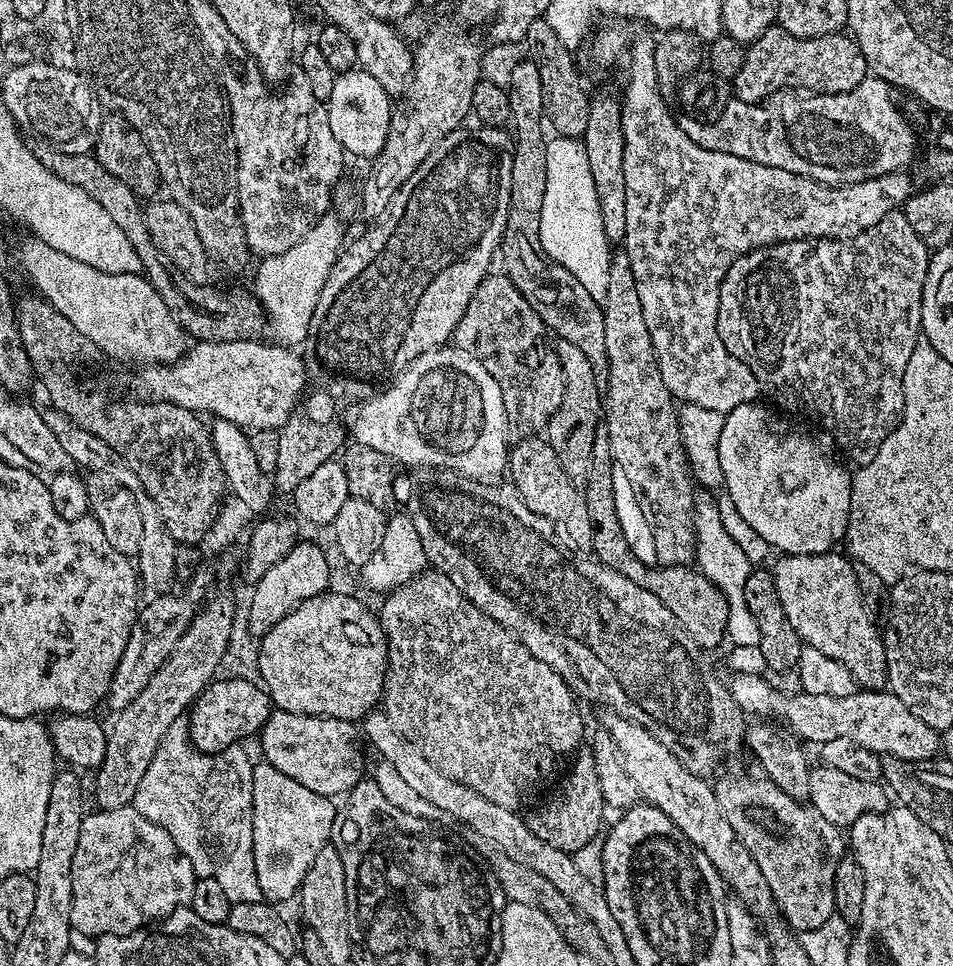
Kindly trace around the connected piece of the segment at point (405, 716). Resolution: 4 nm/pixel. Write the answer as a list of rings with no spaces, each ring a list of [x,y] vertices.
[[[435,568],[425,569],[414,579],[389,591],[385,596],[388,597],[385,598],[384,605],[378,608],[380,624],[388,637],[388,675],[384,681],[382,708],[387,712],[394,730],[397,730],[405,741],[419,749],[426,760],[444,776],[462,782],[464,786],[469,786],[482,798],[489,799],[497,806],[512,811],[521,809],[526,796],[553,770],[558,757],[570,753],[573,755],[581,747],[579,744],[584,734],[584,720],[576,704],[578,700],[573,689],[548,664],[534,657],[513,631],[490,618],[469,601],[449,574],[439,572]]]

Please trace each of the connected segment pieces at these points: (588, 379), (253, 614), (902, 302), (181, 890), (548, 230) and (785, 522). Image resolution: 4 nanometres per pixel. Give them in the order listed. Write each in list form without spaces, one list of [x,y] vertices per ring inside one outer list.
[[[557,339],[554,347],[562,366],[564,393],[562,406],[558,406],[548,423],[546,439],[554,454],[558,454],[558,462],[562,462],[562,470],[566,470],[566,478],[580,486],[592,472],[594,442],[602,424],[602,384],[594,374],[594,366],[590,366],[590,358],[586,358],[574,342]]]
[[[296,543],[290,550],[290,554],[286,554],[282,562],[270,566],[270,570],[251,589],[252,601],[248,604],[248,628],[256,638],[263,638],[275,624],[282,622],[282,618],[286,618],[286,614],[290,614],[302,602],[329,591],[328,579],[332,576],[332,568],[328,565],[327,554],[316,544],[304,543]]]
[[[888,210],[868,228],[857,231],[847,238],[805,238],[802,240],[781,240],[779,244],[766,244],[762,248],[753,248],[751,252],[738,257],[726,270],[726,278],[720,287],[718,298],[718,334],[722,338],[722,346],[734,358],[738,358],[758,378],[761,389],[768,392],[767,399],[777,409],[785,413],[801,412],[809,416],[816,424],[825,428],[823,431],[837,445],[844,447],[843,455],[853,460],[853,465],[869,464],[878,454],[882,442],[895,430],[904,413],[904,371],[906,362],[910,362],[910,354],[914,354],[916,341],[921,339],[920,319],[922,318],[922,294],[928,273],[930,250],[914,234],[910,222],[906,222],[903,211]]]
[[[134,806],[119,808],[113,812],[105,812],[103,810],[92,810],[87,813],[82,822],[82,830],[78,834],[78,850],[74,850],[74,894],[72,895],[72,926],[77,933],[80,932],[84,936],[92,936],[91,938],[99,938],[106,934],[118,934],[125,936],[131,932],[138,932],[147,929],[149,926],[162,922],[178,909],[191,905],[192,895],[194,894],[194,886],[198,879],[195,870],[192,868],[190,858],[186,858],[186,854],[182,854],[178,850],[178,846],[174,842],[174,838],[170,838],[170,834],[166,834],[166,830],[162,830],[162,826],[158,826],[154,822],[150,822],[150,818],[146,818],[142,814],[138,814],[138,810]]]
[[[553,135],[548,140],[546,150],[546,198],[542,198],[542,222],[540,223],[540,241],[542,250],[554,258],[561,268],[570,270],[570,274],[590,293],[594,302],[603,305],[606,298],[606,282],[610,282],[610,262],[612,252],[602,230],[602,210],[598,210],[598,190],[594,190],[594,178],[590,174],[590,162],[586,159],[583,143],[574,136]]]
[[[760,403],[743,404],[727,412],[724,417],[722,438],[718,438],[718,462],[722,462],[724,475],[723,491],[728,491],[745,526],[757,532],[770,547],[777,548],[777,553],[797,556],[833,551],[836,543],[845,539],[848,530],[852,472],[840,465],[841,457],[832,453],[833,445],[823,435],[815,436],[791,424],[787,415],[773,410],[767,403]]]

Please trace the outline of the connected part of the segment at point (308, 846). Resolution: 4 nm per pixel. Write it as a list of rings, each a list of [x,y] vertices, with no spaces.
[[[260,762],[253,767],[252,770],[252,793],[254,794],[254,802],[252,803],[252,825],[254,826],[254,868],[258,874],[258,884],[262,886],[262,894],[264,900],[268,902],[280,902],[276,900],[288,900],[297,895],[300,890],[300,880],[294,878],[292,880],[292,864],[300,864],[299,866],[307,866],[314,862],[314,858],[318,854],[318,850],[322,850],[328,843],[328,835],[333,835],[334,829],[338,824],[338,808],[335,808],[333,801],[329,797],[322,794],[314,794],[314,790],[306,790],[306,786],[302,786],[302,782],[294,782],[294,778],[286,778],[286,774],[282,774],[282,770],[274,770],[274,766],[270,766],[266,762]]]

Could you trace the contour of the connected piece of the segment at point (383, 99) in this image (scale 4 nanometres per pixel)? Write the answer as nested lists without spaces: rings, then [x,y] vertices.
[[[355,68],[336,76],[326,107],[330,130],[347,155],[366,160],[373,160],[379,155],[389,133],[389,122],[392,121],[394,108],[390,103],[392,98],[388,92],[364,69]]]

